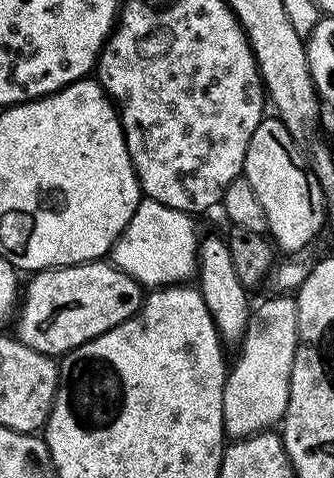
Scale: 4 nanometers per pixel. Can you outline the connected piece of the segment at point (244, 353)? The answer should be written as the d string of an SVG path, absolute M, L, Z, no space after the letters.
M275 296L256 305L245 328L243 341L238 343L239 355L233 358L227 371L223 393L223 432L228 439L248 438L263 430L278 427L289 404L289 380L293 372L293 356L297 352L297 304L294 297Z

